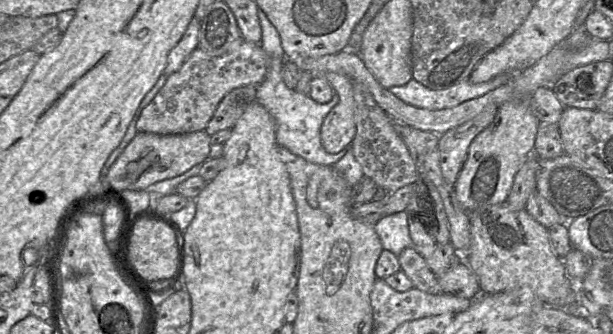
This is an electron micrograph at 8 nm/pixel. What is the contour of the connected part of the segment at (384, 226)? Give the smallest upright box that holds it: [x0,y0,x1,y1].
[374,211,414,256]

